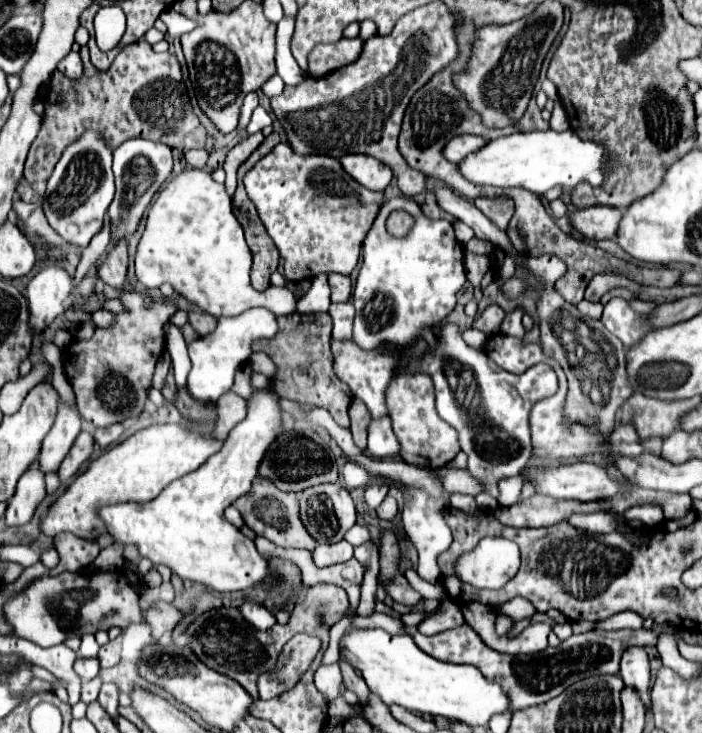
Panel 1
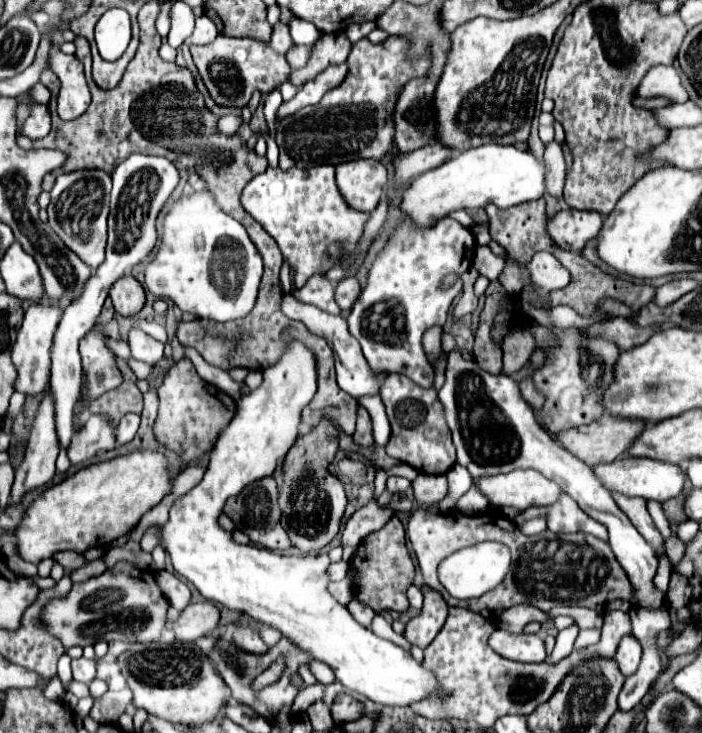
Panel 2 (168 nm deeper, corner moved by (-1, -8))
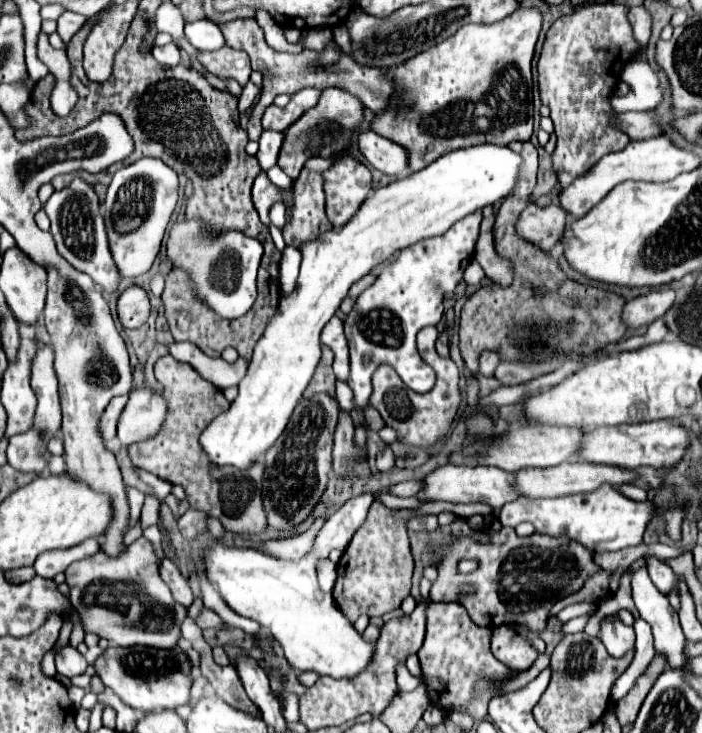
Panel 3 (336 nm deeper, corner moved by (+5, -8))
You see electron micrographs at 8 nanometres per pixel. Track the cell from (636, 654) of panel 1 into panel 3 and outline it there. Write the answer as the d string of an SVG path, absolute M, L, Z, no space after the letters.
M605 617L601 621L599 637L601 637L603 645L607 647L607 651L611 655L615 655L615 657L625 655L635 645L635 631L633 631L633 627L625 625L617 617Z

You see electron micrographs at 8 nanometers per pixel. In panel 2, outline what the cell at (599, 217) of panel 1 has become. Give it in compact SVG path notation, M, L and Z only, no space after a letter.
M565 209L549 219L549 235L561 249L581 251L589 241L597 239L603 217L597 211Z

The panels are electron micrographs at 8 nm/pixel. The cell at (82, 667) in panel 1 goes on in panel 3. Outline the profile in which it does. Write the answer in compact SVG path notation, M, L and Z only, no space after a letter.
M67 645L67 647L61 647L57 653L55 653L55 667L57 667L57 673L63 675L63 677L75 677L75 675L81 675L85 673L85 667L87 667L87 661L83 659L83 655Z

